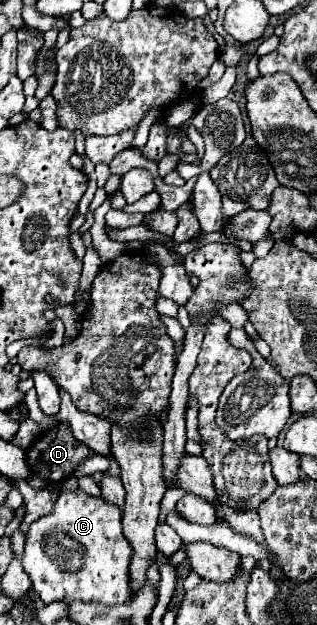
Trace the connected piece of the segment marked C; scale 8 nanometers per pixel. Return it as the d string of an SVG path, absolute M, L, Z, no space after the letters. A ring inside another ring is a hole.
M81 490L59 492L53 510L29 526L21 564L33 582L33 590L45 604L51 604L55 600L61 602L83 600L115 606L131 600L131 590L127 582L127 564L131 564L131 546L123 538L121 510L117 506L109 506L109 502L105 502L103 498L89 496Z

